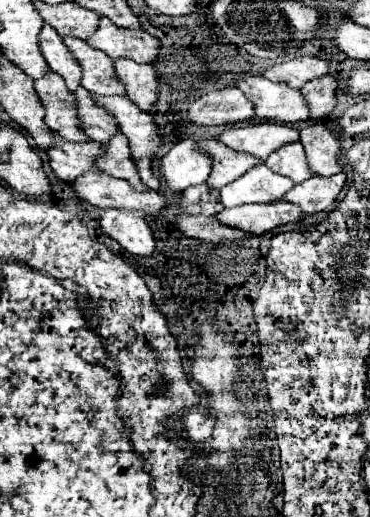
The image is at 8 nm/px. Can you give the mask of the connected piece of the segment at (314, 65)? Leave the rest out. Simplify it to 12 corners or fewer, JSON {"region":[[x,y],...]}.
{"region":[[311,56],[271,66],[265,76],[301,88],[329,72],[329,64]]}

